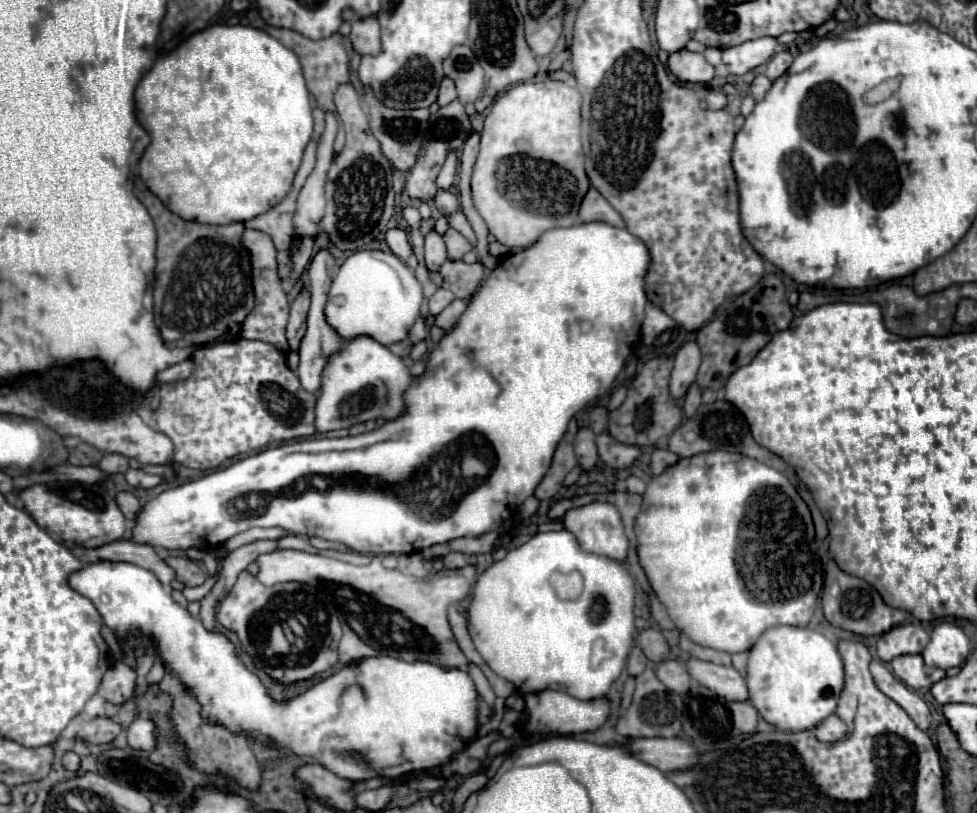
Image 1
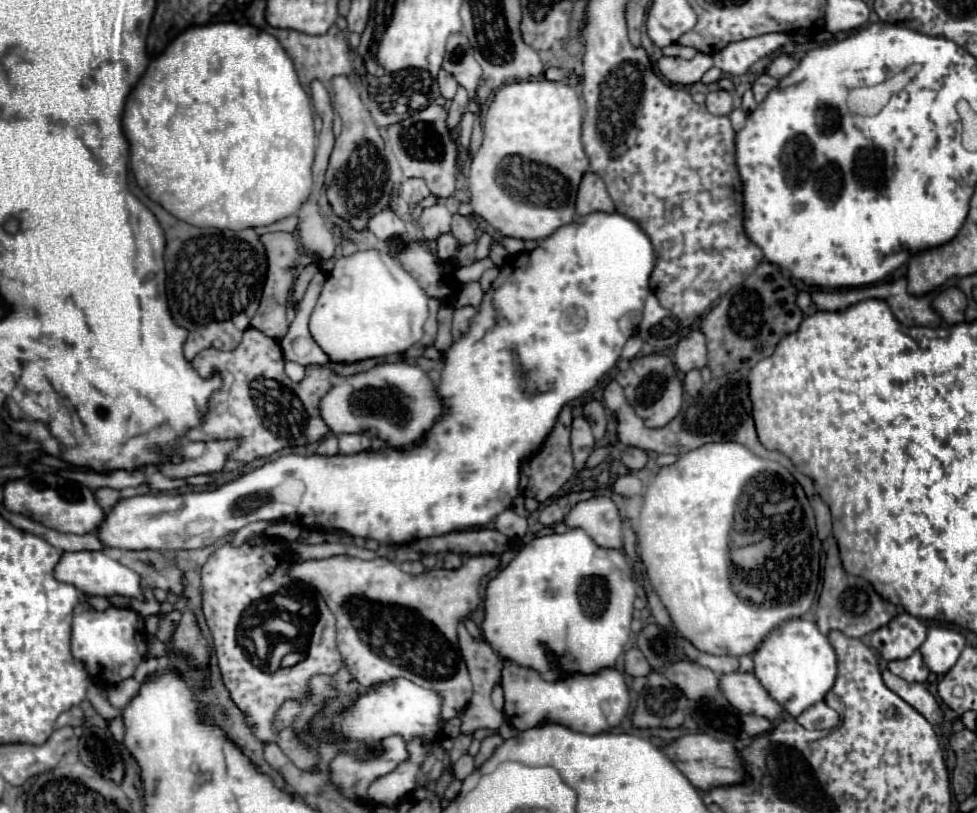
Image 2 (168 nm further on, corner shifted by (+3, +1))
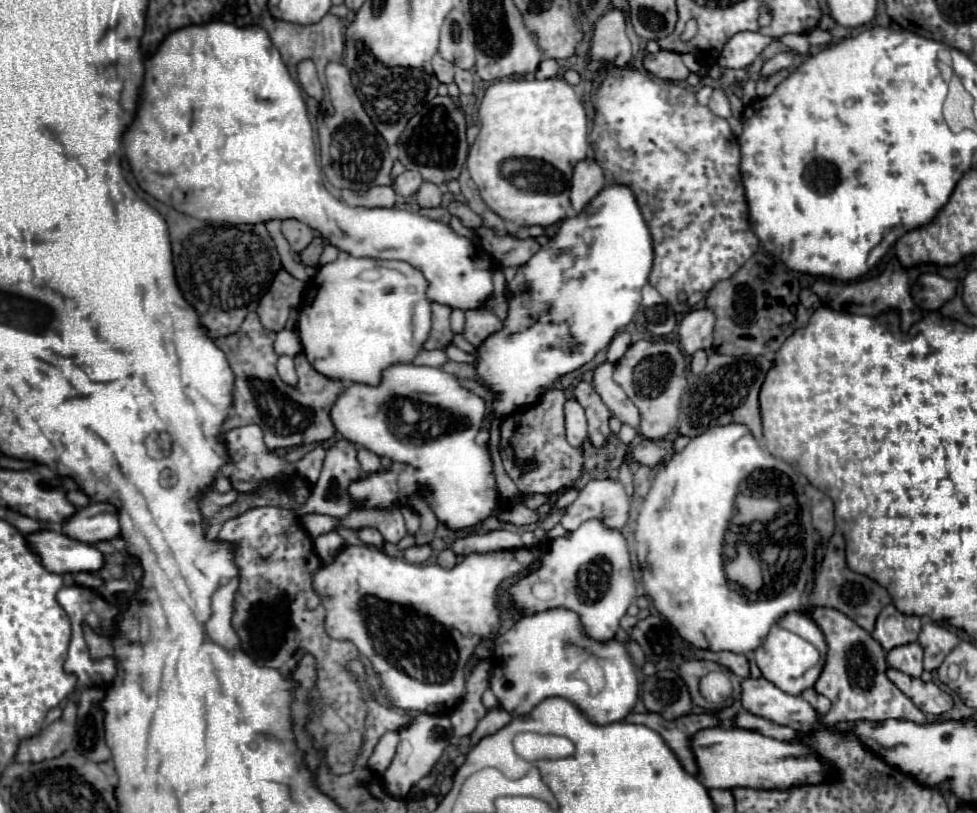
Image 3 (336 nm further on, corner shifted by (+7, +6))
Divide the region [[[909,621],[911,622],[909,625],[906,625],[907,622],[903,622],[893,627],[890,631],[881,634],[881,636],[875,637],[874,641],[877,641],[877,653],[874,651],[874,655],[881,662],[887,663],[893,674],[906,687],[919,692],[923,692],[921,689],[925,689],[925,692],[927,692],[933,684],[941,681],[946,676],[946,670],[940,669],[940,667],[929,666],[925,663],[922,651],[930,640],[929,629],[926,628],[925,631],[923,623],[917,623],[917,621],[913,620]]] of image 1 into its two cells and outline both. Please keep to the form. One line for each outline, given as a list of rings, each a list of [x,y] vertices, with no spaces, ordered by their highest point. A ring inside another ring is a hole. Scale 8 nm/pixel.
[[[909,621],[911,622],[909,625],[903,622],[881,636],[875,637],[877,653],[874,651],[874,655],[878,660],[888,664],[900,655],[922,654],[930,640],[929,629],[926,628],[925,631],[923,623]]]
[[[900,655],[888,663],[889,668],[899,680],[911,689],[929,691],[933,684],[946,676],[946,670],[929,666],[920,655]]]

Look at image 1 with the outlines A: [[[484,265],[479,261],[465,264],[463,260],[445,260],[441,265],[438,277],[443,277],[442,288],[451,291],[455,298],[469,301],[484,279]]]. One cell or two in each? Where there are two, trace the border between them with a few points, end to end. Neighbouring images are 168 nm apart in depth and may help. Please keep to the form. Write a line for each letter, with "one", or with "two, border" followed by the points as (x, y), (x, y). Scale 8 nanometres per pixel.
A: one

